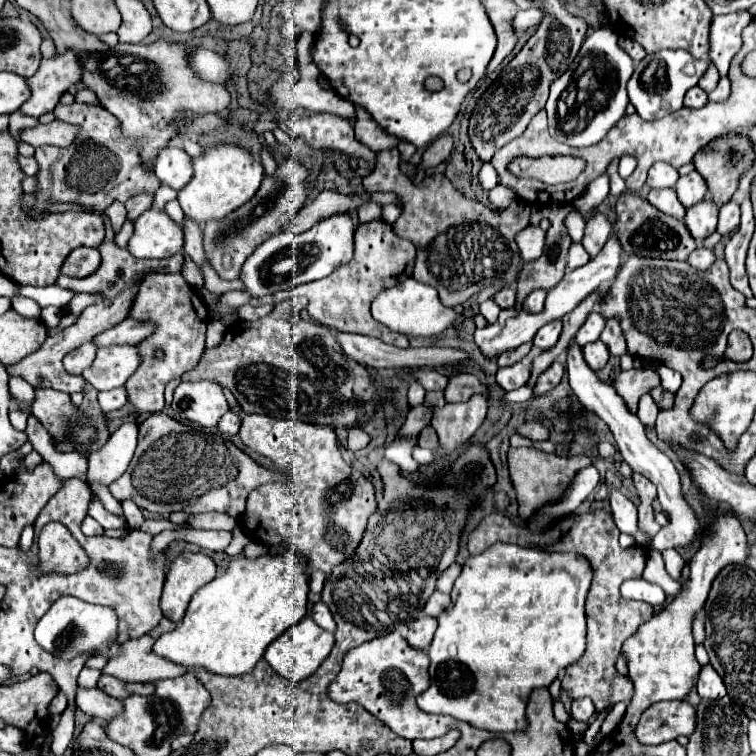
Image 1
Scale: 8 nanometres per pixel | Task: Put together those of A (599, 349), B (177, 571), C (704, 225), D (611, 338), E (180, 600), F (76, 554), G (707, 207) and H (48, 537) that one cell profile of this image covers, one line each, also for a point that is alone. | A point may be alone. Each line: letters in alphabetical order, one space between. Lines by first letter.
A
B E
C G
D
F H

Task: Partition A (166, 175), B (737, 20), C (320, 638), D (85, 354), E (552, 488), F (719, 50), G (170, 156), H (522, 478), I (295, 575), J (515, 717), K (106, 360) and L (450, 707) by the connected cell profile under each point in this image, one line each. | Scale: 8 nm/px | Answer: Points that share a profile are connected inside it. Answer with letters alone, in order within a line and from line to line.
A G
B F
C
D
E H
I
J L
K

